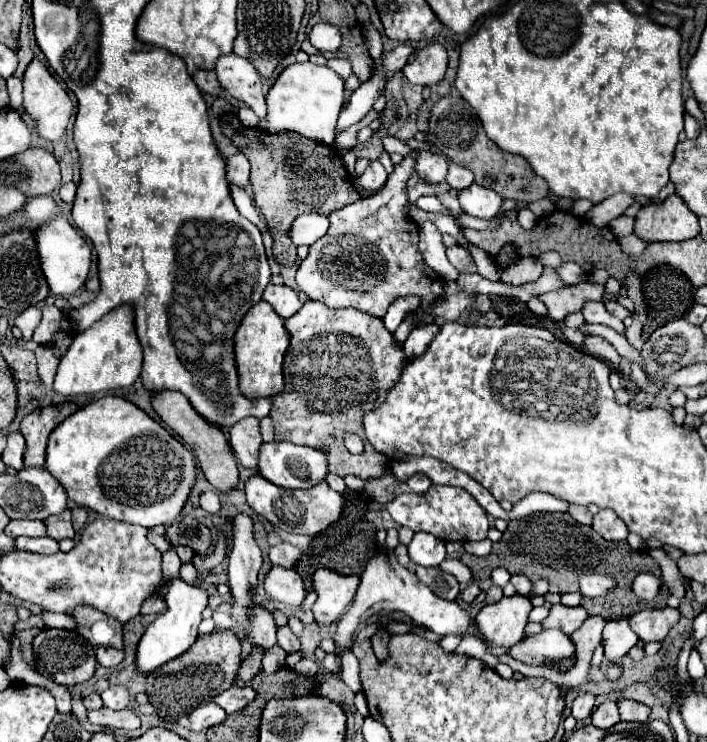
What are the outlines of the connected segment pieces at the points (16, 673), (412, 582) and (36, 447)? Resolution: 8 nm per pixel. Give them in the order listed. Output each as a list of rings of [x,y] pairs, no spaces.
[[[11,636],[9,638],[11,640],[11,644],[13,644],[13,652],[11,652],[11,662],[9,662],[9,666],[5,668],[5,672],[9,674],[9,678],[13,680],[13,682],[27,682],[27,684],[31,684],[33,682],[33,676],[41,676],[41,674],[37,674],[35,670],[31,670],[25,662],[23,662],[23,658],[21,658],[21,652],[19,652],[19,640],[15,638],[15,636]]]
[[[385,550],[383,554],[377,554],[373,560],[369,560],[369,564],[365,566],[363,574],[361,574],[361,584],[357,588],[355,600],[351,604],[351,608],[343,614],[343,618],[337,622],[337,632],[335,632],[335,656],[337,660],[341,660],[341,654],[345,650],[351,650],[353,646],[353,632],[357,630],[357,626],[365,620],[369,620],[373,614],[381,612],[381,610],[395,610],[395,612],[403,612],[413,624],[417,624],[419,628],[423,626],[425,630],[431,630],[439,636],[479,636],[479,628],[477,624],[471,620],[469,612],[463,610],[457,602],[445,600],[435,596],[425,584],[421,584],[417,580],[417,576],[403,568],[391,550]]]
[[[57,404],[57,406],[39,408],[23,418],[21,434],[25,436],[27,442],[23,454],[25,468],[39,468],[45,464],[45,448],[49,434],[75,410],[77,410],[75,404]]]

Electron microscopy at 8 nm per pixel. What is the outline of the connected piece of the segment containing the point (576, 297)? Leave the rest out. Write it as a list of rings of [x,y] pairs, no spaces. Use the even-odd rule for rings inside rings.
[[[577,282],[571,286],[563,286],[559,290],[547,292],[543,296],[539,296],[541,302],[547,302],[545,306],[549,308],[549,316],[555,322],[563,322],[565,316],[573,314],[573,312],[581,312],[581,308],[593,300],[599,302],[603,294],[603,286],[591,284],[591,282]]]

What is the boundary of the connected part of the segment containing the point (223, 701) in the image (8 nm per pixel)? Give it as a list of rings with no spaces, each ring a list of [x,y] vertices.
[[[231,686],[227,692],[215,696],[213,702],[219,704],[227,714],[233,714],[233,712],[243,710],[243,706],[247,706],[251,700],[255,700],[255,696],[257,696],[257,692],[249,686],[243,686],[243,688]]]

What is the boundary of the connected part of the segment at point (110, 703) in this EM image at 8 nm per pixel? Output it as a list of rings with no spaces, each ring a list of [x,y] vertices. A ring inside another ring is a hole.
[[[109,686],[103,694],[103,704],[111,710],[123,710],[129,704],[129,692],[123,686]]]

